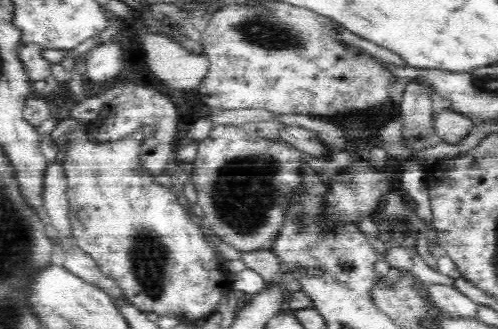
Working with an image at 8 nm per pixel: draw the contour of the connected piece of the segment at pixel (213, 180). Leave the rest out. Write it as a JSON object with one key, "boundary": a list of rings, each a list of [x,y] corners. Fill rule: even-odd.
{"boundary":[[[213,125],[206,139],[197,141],[199,152],[193,162],[193,172],[190,183],[197,190],[197,204],[204,211],[206,226],[215,231],[222,242],[227,243],[241,252],[270,248],[275,245],[287,224],[288,213],[309,194],[305,186],[305,151],[296,143],[282,137],[269,139],[260,137],[260,133],[245,131],[235,125]]]}

